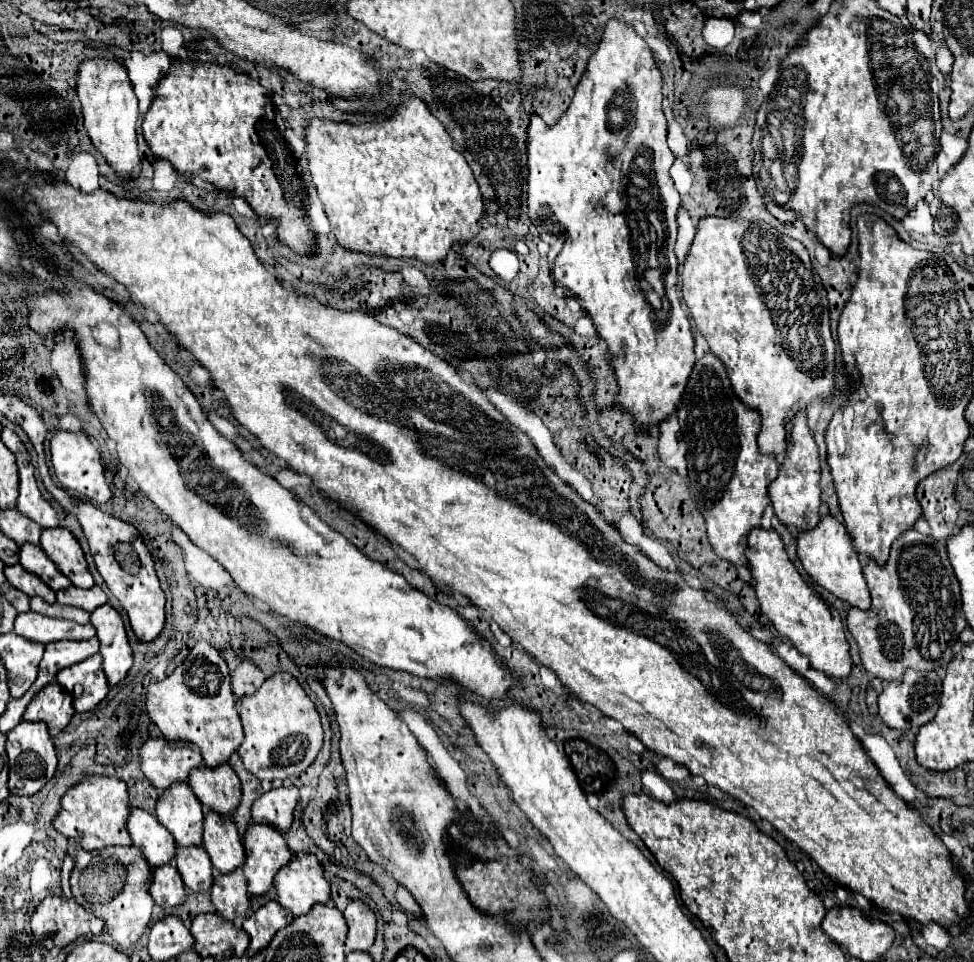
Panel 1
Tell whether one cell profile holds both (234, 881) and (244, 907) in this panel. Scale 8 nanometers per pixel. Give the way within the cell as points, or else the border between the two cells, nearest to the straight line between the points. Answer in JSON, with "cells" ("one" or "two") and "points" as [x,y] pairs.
{"cells":"one","points":[[245,905]]}

